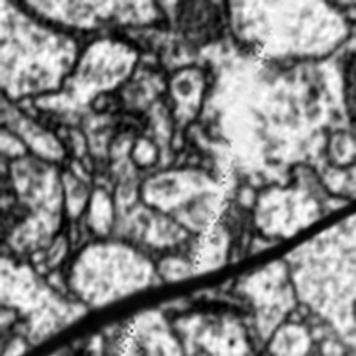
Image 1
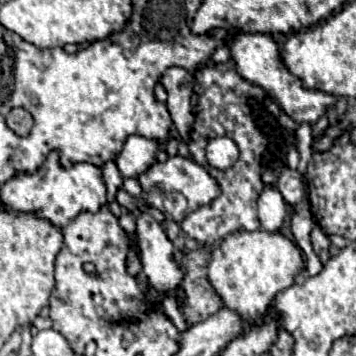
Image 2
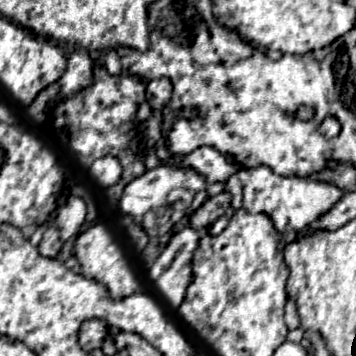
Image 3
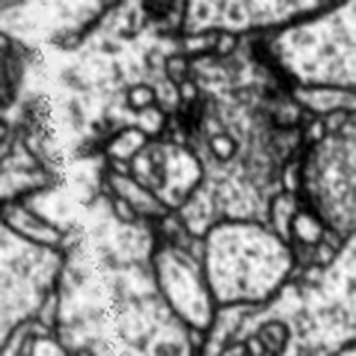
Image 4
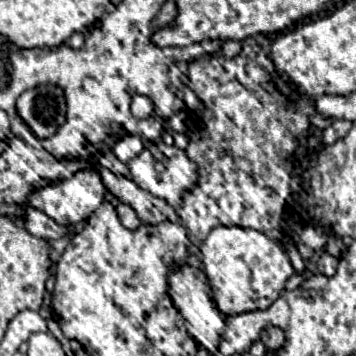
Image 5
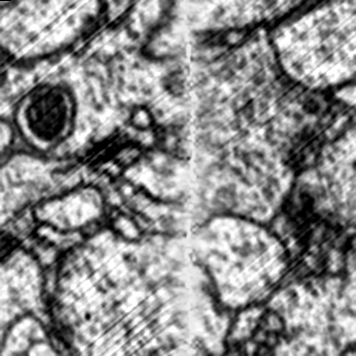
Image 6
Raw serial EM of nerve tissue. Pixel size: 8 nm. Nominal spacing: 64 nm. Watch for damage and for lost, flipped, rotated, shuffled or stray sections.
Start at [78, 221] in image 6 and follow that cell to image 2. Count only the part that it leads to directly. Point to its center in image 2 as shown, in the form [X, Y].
[55, 194]

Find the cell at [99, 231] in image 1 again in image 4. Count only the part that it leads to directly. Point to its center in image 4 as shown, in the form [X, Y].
[284, 207]

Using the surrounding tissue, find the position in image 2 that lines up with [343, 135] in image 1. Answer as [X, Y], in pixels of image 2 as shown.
[18, 110]

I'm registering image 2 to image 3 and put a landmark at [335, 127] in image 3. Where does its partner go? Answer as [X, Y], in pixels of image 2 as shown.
[13, 122]

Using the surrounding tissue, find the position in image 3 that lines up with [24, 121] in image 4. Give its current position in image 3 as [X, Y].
[327, 120]

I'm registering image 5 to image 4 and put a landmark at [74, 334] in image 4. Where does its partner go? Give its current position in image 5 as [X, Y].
[71, 328]

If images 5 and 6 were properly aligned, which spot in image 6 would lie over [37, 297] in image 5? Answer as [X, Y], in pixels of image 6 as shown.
[36, 306]

